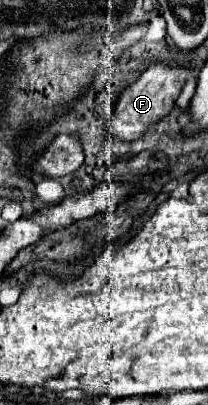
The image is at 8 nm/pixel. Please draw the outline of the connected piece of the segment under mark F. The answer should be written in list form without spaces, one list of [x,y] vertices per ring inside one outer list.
[[[152,65],[148,71],[142,73],[142,77],[132,83],[120,97],[116,113],[112,117],[112,127],[116,131],[116,137],[120,141],[136,141],[150,125],[154,125],[158,119],[168,115],[174,107],[174,101],[180,95],[182,85],[190,79],[188,69],[168,69],[164,65]]]

